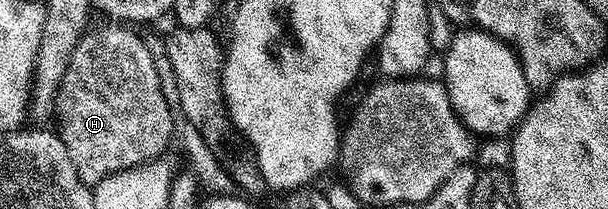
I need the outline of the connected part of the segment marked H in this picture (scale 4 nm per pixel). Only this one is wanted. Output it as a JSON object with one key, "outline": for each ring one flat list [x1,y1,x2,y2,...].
{"outline":[[122,25,108,26,112,27,91,30,80,40,56,96,56,129,60,140,67,149,79,179,91,187,114,172,161,158,175,134,176,117,174,113,172,115,171,104,166,101,161,87,151,46,132,32,135,30,131,28]]}

